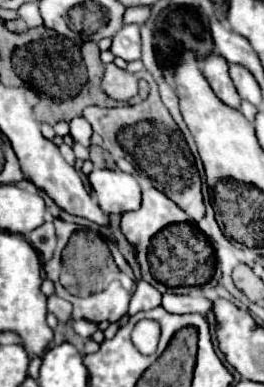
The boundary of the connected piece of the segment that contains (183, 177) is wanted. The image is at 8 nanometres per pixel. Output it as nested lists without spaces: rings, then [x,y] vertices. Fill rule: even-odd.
[[[149,93],[149,99],[133,105],[131,109],[93,109],[87,107],[83,117],[89,121],[95,133],[103,137],[105,149],[113,157],[129,159],[139,173],[147,173],[153,187],[163,191],[175,201],[193,221],[205,217],[205,203],[201,193],[201,177],[193,175],[195,159],[169,111],[161,103],[157,93]]]

